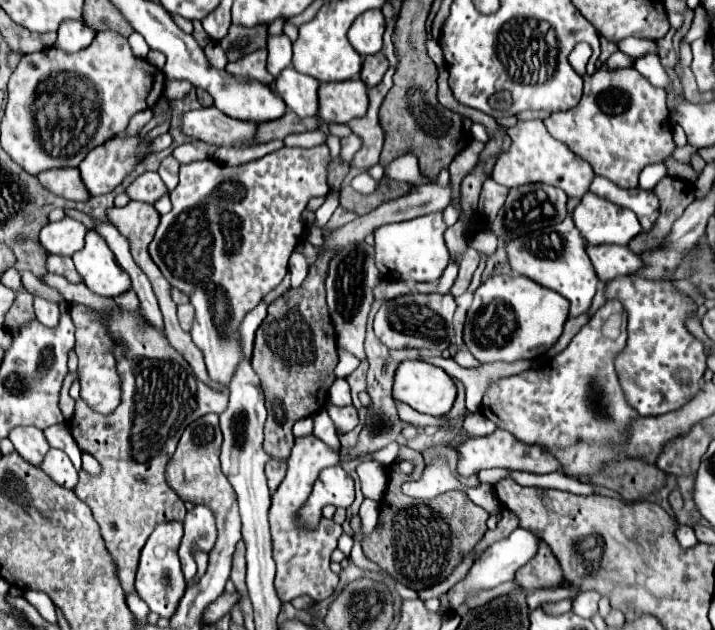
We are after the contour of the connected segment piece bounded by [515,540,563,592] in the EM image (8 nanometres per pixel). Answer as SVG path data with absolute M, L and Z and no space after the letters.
M543 540L539 542L539 550L533 556L533 560L529 560L525 566L519 568L519 572L515 574L515 582L527 592L537 588L561 586L563 574L561 574L559 562L549 552L549 546Z

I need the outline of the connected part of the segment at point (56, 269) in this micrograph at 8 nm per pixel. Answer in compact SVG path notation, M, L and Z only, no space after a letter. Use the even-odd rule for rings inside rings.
M47 256L47 268L53 274L65 276L73 284L79 284L81 282L81 276L77 274L71 258L65 258L65 256Z

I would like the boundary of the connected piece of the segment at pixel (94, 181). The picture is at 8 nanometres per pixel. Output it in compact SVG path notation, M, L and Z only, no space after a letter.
M115 136L105 144L93 148L85 160L79 164L81 180L91 196L101 196L111 192L117 184L123 182L125 174L133 170L139 162L137 144L139 136L121 138Z

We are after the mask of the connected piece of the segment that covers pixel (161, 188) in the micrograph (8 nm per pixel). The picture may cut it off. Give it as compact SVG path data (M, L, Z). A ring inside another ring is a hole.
M145 172L141 176L137 176L125 190L131 200L139 200L139 202L147 202L147 204L155 204L157 198L161 198L163 194L167 194L167 188L161 180L161 176L157 172Z

